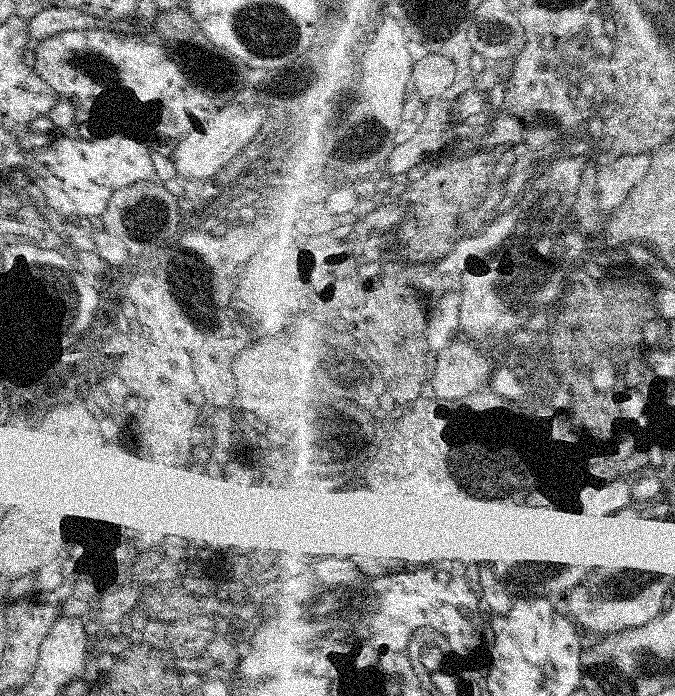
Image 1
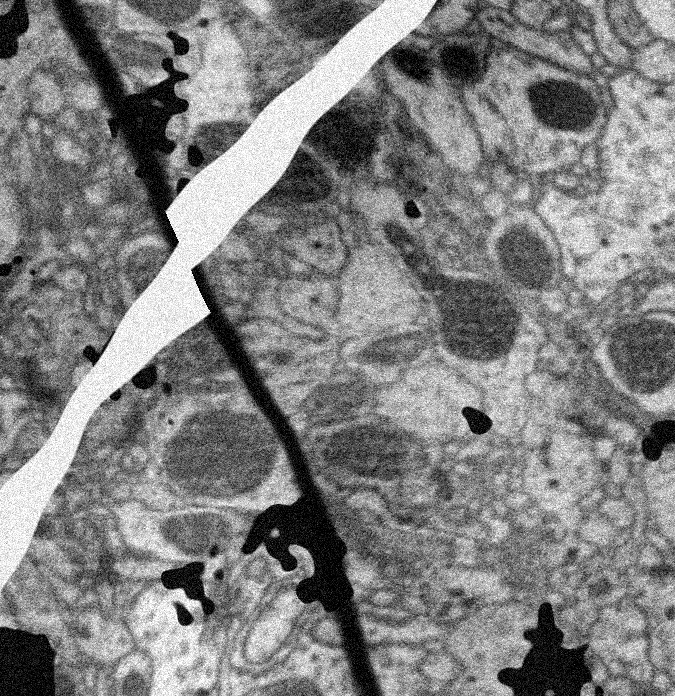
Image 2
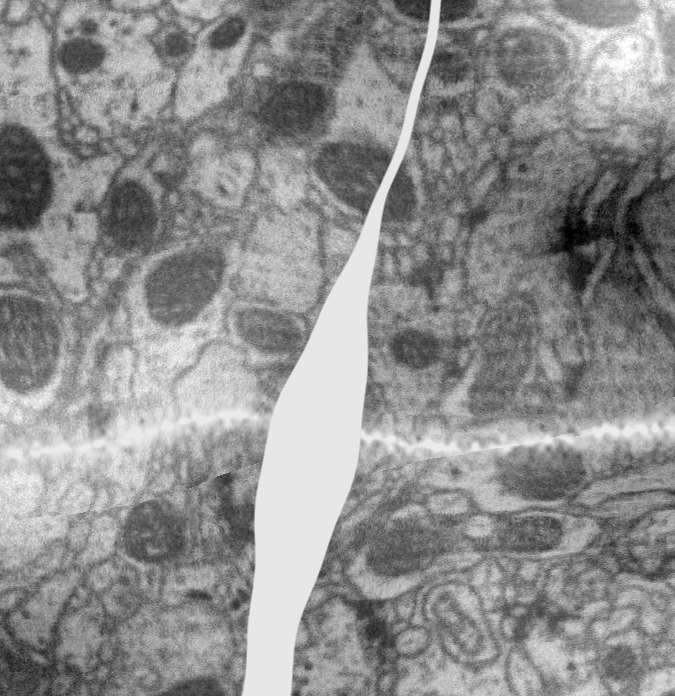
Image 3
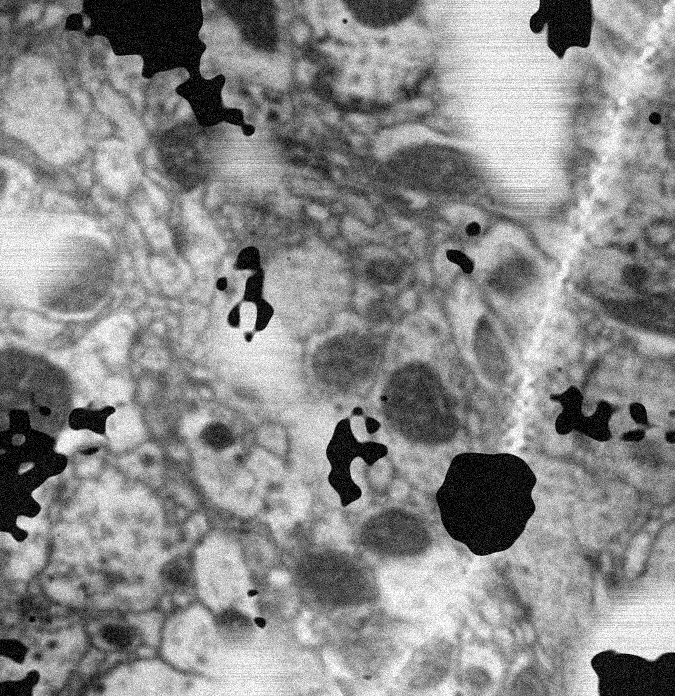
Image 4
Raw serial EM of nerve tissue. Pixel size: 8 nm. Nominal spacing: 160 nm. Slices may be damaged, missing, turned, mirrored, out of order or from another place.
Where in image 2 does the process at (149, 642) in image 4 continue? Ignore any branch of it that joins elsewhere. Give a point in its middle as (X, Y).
(563, 51)

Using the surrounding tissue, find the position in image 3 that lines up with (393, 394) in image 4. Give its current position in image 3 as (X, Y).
(390, 344)

